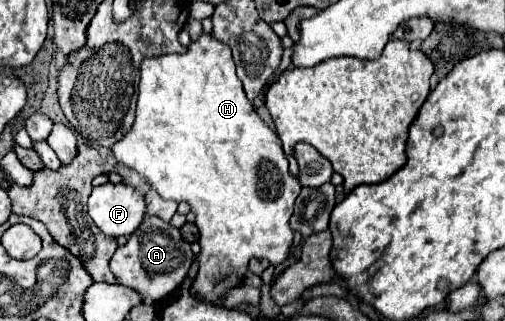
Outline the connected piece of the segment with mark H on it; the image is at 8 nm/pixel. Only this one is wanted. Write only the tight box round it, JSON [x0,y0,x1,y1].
[111,33,301,305]

